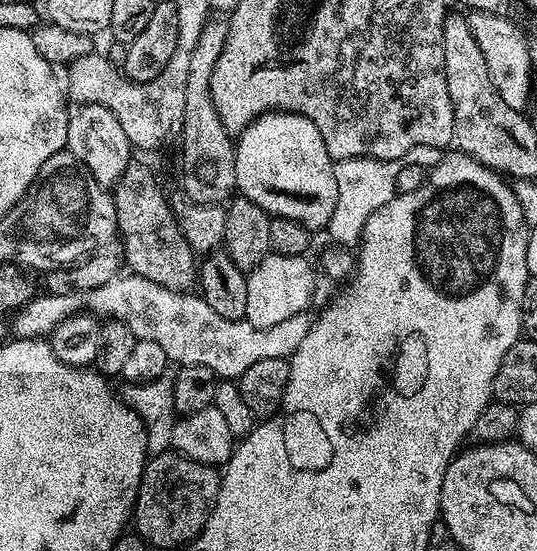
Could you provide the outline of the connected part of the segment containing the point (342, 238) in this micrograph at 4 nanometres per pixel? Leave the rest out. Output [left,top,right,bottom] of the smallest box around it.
[327,157,401,246]

